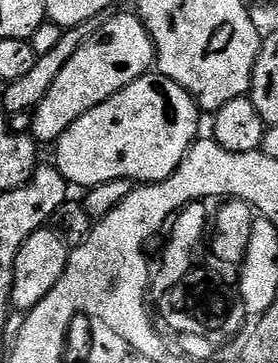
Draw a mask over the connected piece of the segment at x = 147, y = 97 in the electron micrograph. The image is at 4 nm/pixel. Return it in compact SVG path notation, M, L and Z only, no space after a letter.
M148 71L70 125L54 146L53 164L72 186L94 187L122 177L132 183L163 181L200 136L199 116L195 98L173 79Z

